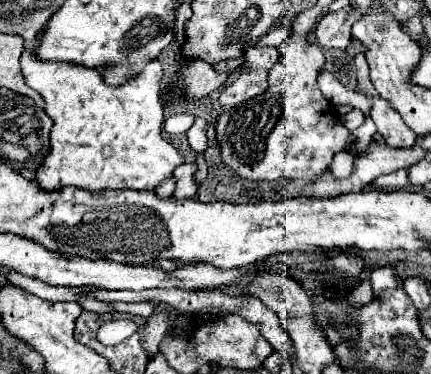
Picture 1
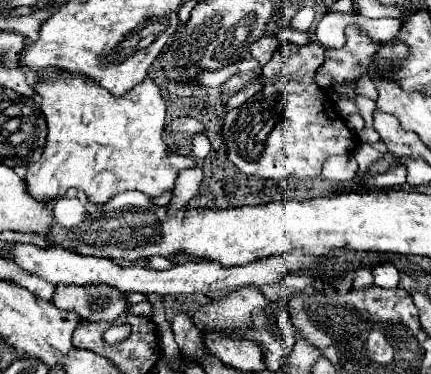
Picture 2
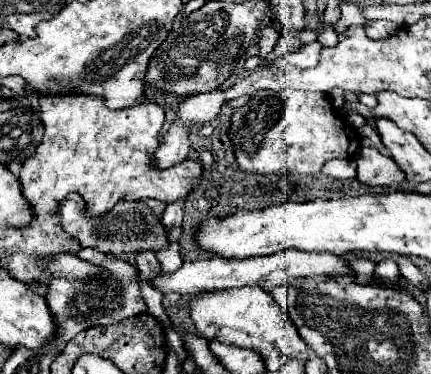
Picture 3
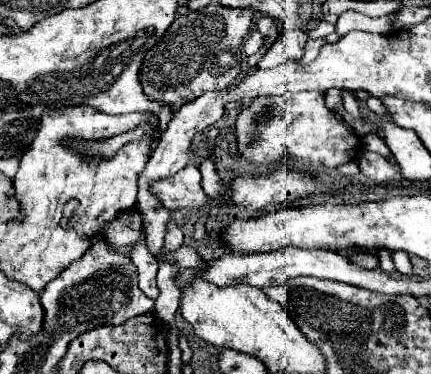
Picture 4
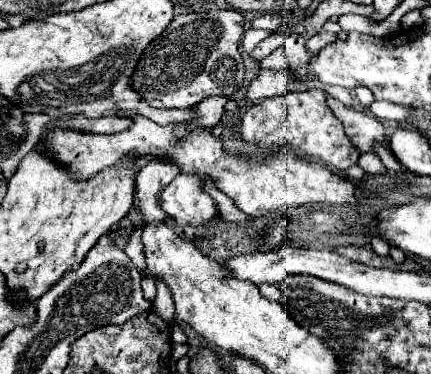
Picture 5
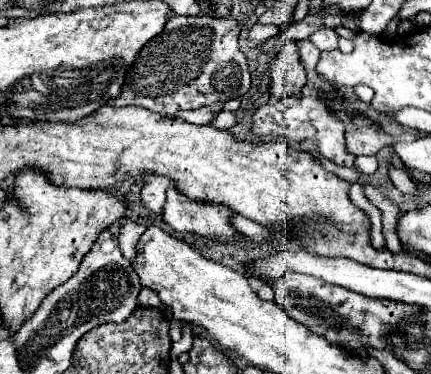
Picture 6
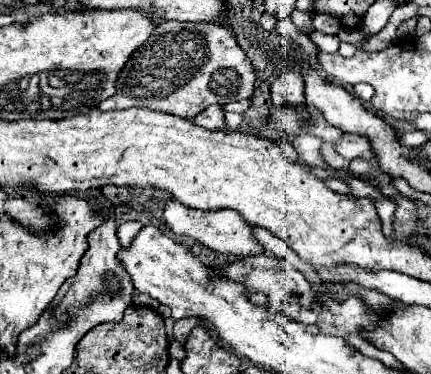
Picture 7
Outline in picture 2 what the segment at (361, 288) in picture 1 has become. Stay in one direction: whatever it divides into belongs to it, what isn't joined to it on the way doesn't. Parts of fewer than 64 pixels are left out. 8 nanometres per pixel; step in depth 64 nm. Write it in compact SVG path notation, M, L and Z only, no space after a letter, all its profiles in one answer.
M362 266L356 270L354 288L364 288L364 286L372 286L372 268L370 266Z

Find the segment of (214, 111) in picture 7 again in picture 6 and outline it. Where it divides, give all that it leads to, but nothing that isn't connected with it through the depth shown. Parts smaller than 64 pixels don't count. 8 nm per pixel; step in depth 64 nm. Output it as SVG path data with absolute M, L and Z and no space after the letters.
M210 106L200 108L196 112L178 112L176 116L180 116L182 120L188 120L190 124L212 124L212 120L214 120Z

